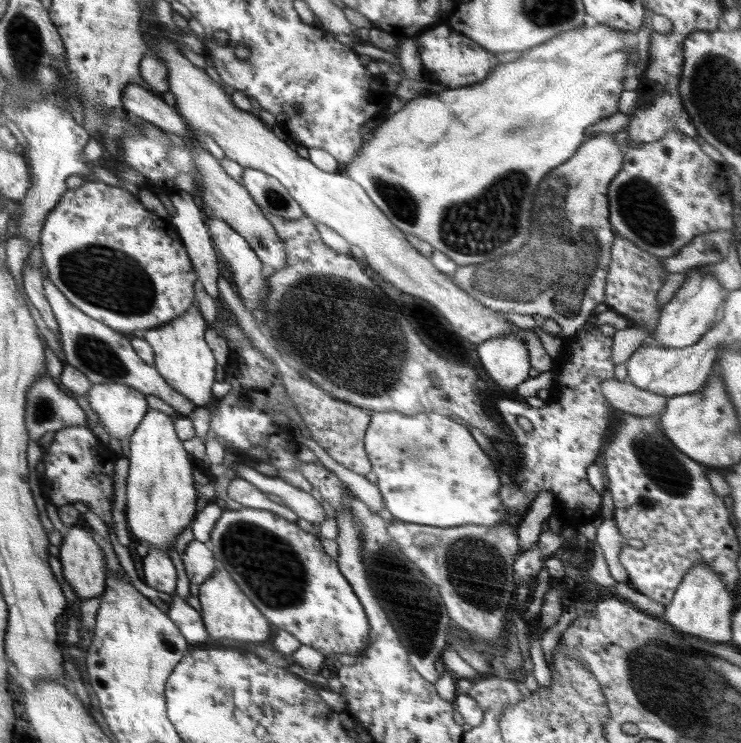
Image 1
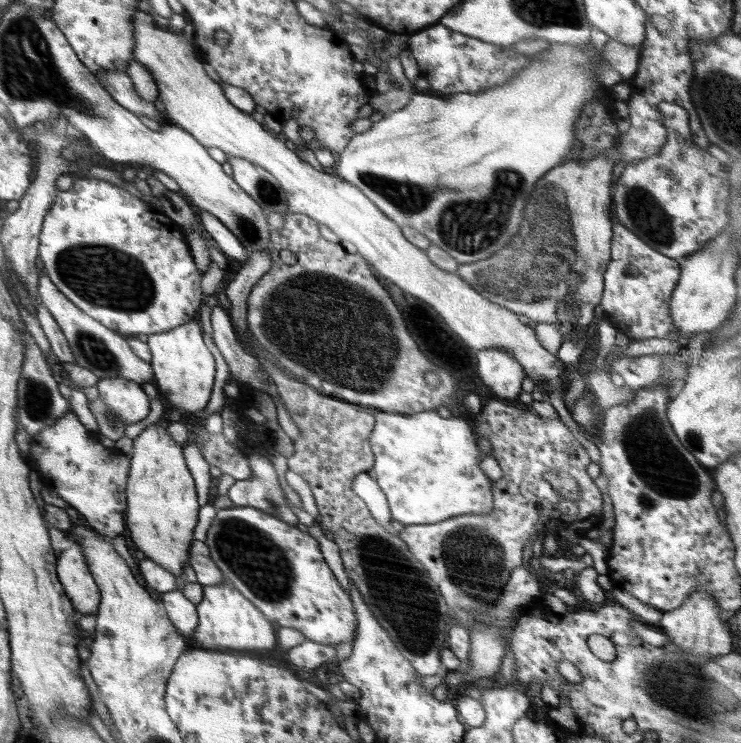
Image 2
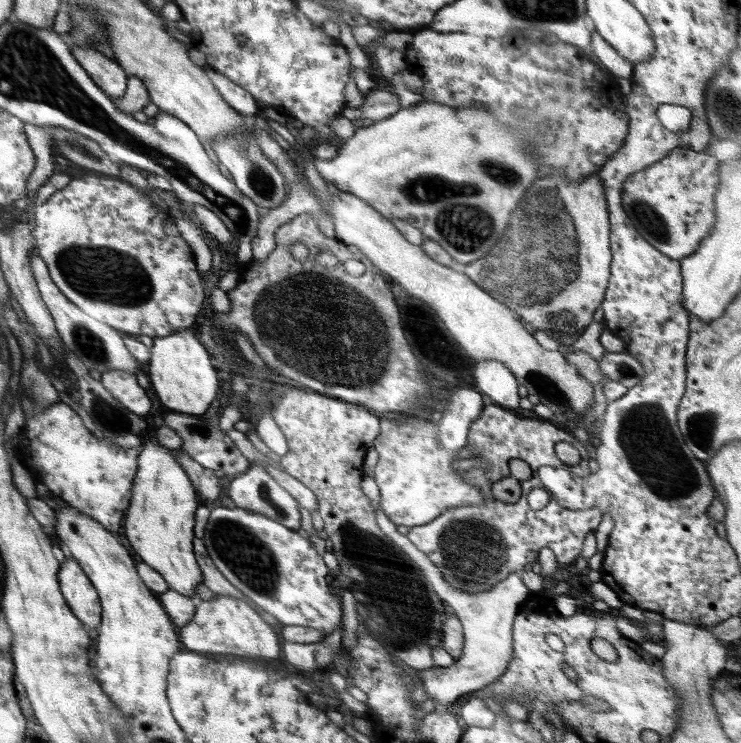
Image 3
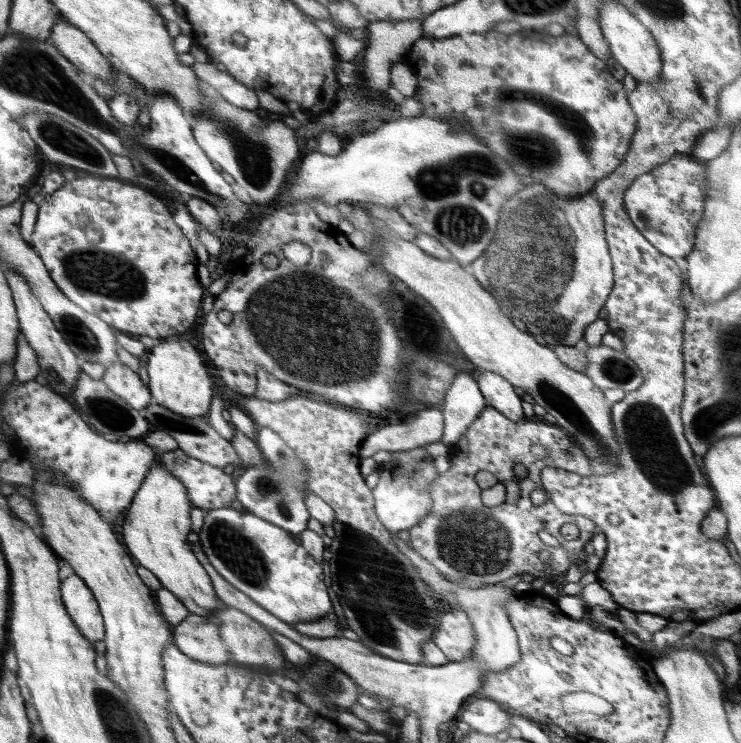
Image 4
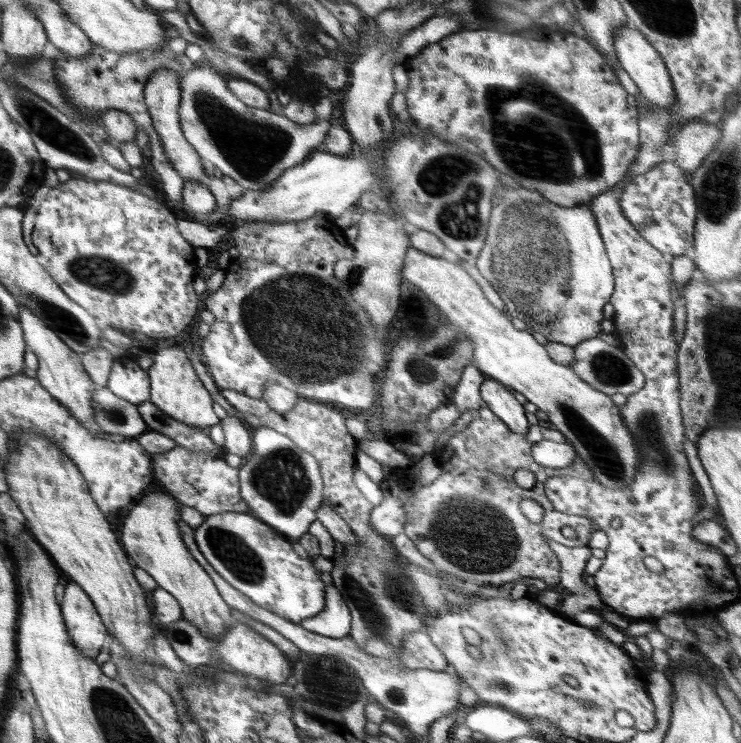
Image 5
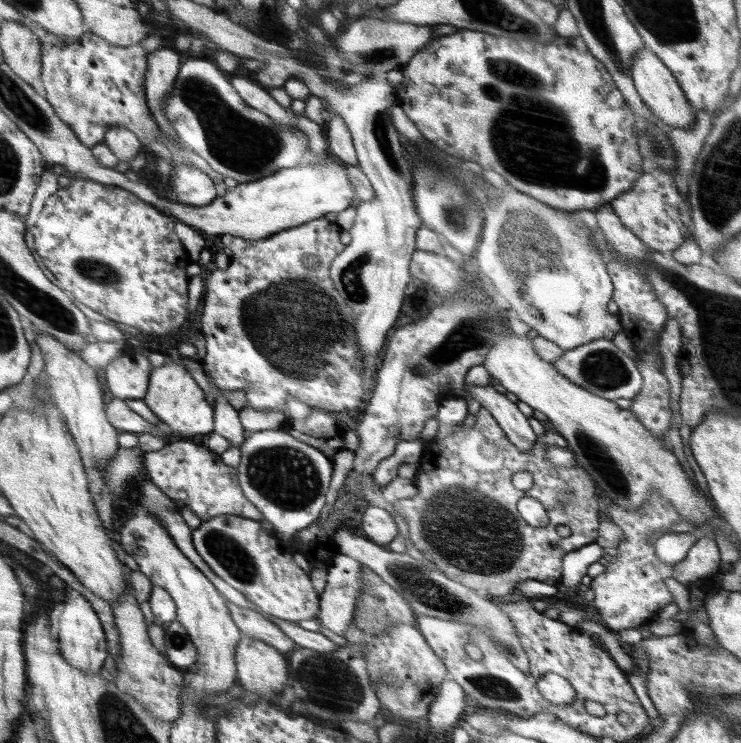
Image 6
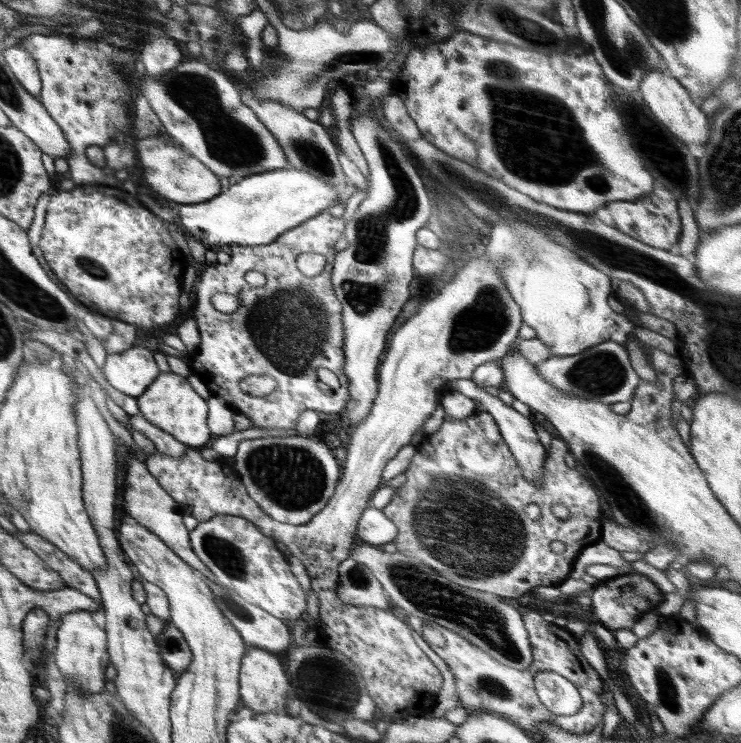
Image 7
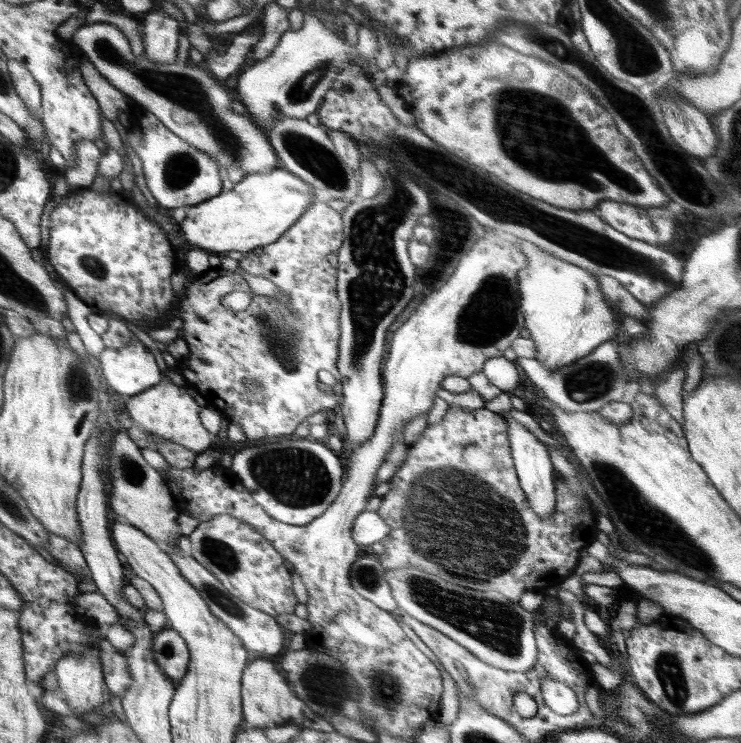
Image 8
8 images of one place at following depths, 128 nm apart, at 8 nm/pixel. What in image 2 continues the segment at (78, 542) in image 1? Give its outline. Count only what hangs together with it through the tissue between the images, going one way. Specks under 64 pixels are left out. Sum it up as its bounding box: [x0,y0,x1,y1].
[59,541,101,614]

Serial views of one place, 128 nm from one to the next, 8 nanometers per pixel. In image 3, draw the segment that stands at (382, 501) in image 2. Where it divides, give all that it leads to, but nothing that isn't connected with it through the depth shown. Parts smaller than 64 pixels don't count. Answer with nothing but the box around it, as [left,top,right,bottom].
[361,475,531,708]

